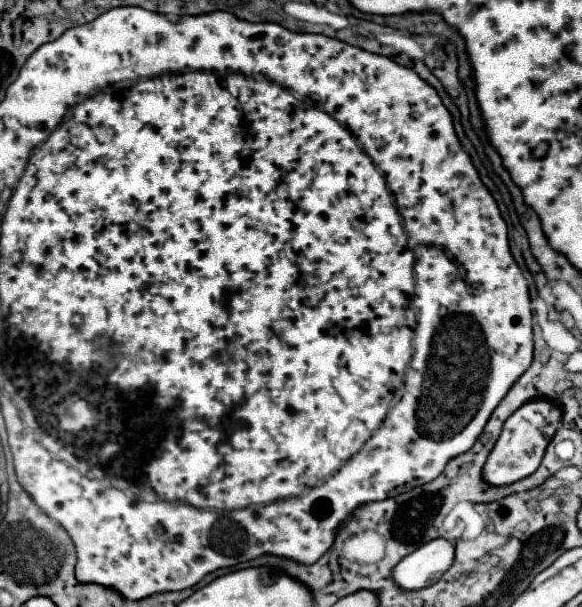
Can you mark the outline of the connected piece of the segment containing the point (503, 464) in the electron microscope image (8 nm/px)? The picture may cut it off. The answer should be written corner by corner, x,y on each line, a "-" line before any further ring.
536,397
524,403
520,409
516,409
504,423
500,439
496,441
486,465
484,465
484,479
492,485
510,485
522,477
528,477
534,473
546,453
548,443
556,435
560,423
562,423
564,409
556,405
548,397

